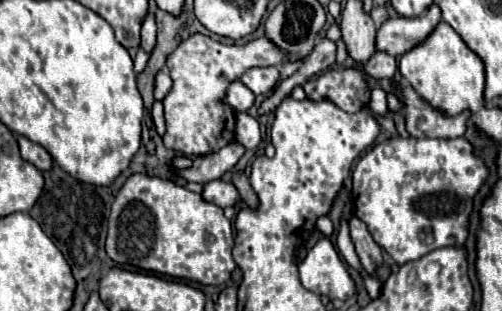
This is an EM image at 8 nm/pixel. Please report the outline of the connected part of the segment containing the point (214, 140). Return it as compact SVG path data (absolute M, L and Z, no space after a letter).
M201 33L191 35L167 57L167 69L173 79L173 89L163 99L167 121L167 131L163 135L165 147L187 157L209 155L225 147L235 139L235 115L223 103L229 83L241 77L239 81L247 85L255 95L265 95L279 81L277 67L267 65L279 65L285 57L287 55L267 37L259 37L239 47L223 45Z

